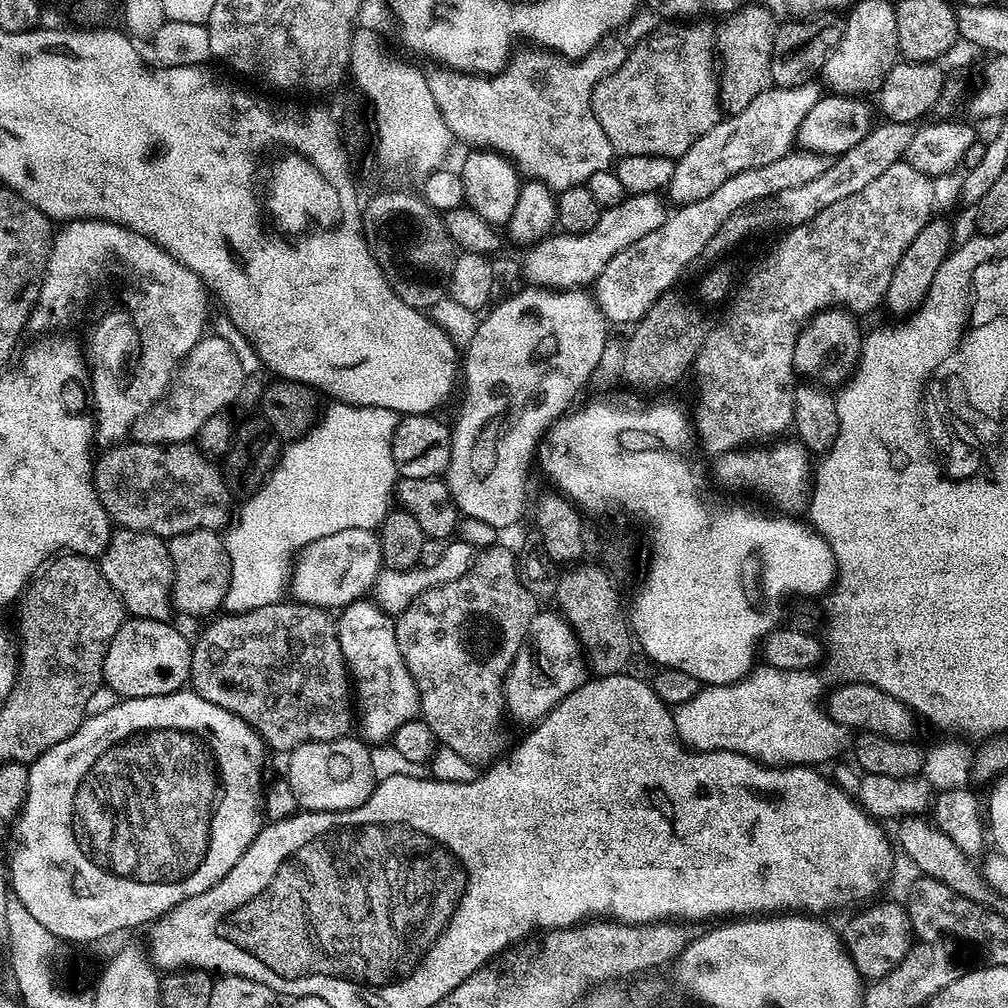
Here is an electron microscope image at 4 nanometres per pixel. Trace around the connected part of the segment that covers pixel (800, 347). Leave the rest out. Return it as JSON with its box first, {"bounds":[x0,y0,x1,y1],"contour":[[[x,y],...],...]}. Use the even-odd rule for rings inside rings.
{"bounds":[792,306,862,386],"contour":[[[835,306],[813,316],[798,334],[798,342],[794,346],[792,367],[797,377],[815,378],[824,386],[832,386],[828,385],[832,383],[840,386],[852,378],[860,365],[862,347],[862,331],[856,325],[856,320],[853,313]]]}

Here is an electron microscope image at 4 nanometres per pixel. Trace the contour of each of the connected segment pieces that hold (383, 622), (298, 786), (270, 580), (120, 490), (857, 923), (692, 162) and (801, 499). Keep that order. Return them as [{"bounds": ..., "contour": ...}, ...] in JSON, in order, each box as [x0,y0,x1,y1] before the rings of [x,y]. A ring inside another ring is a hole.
[{"bounds":[335,598,420,745],"contour":[[[364,598],[339,609],[335,621],[344,663],[348,666],[354,685],[359,735],[369,745],[383,745],[391,741],[398,726],[406,726],[406,722],[417,719],[420,710],[416,683],[402,658],[402,650],[398,650],[396,621],[389,613]]]},{"bounds":[286,738,377,812],"contour":[[[345,738],[310,742],[292,749],[286,779],[299,807],[309,812],[345,812],[362,806],[377,786],[376,775],[370,766],[372,748],[363,739]]]},{"bounds":[223,403,398,613],"contour":[[[329,403],[322,415],[313,424],[308,435],[289,443],[280,453],[272,473],[262,487],[239,505],[238,519],[227,529],[226,547],[230,575],[228,593],[223,607],[229,613],[249,612],[281,599],[282,588],[286,586],[286,564],[284,552],[295,553],[304,545],[338,530],[379,526],[390,511],[391,496],[398,479],[394,458],[391,456],[392,435],[398,421],[397,413],[374,406]]]},{"bounds":[92,442,234,538],"contour":[[[120,442],[115,446],[105,448],[108,449],[101,456],[99,453],[95,457],[92,481],[102,506],[108,512],[109,520],[115,522],[119,527],[139,532],[152,532],[156,536],[165,538],[194,530],[210,530],[219,533],[229,527],[234,516],[234,504],[232,508],[234,497],[228,491],[228,483],[224,480],[223,471],[217,465],[215,468],[212,465],[215,463],[201,452],[195,443],[138,444]]]},{"bounds":[842,903,914,982],"contour":[[[903,903],[871,904],[864,906],[869,908],[862,909],[857,916],[849,918],[844,932],[842,928],[844,946],[861,977],[868,982],[880,980],[886,974],[890,974],[890,970],[894,970],[894,966],[898,966],[902,958],[906,958],[914,943],[908,910]]]},{"bounds":[666,82,821,206],"contour":[[[816,82],[794,88],[770,86],[758,94],[746,110],[725,115],[714,130],[702,134],[702,138],[698,138],[698,142],[676,160],[674,178],[670,178],[666,189],[667,199],[672,199],[676,206],[693,204],[706,198],[706,194],[714,194],[722,182],[734,178],[734,174],[742,174],[742,170],[754,170],[778,162],[778,158],[793,151],[802,118],[810,114],[821,95],[821,85]]]},{"bounds":[715,438,814,514],"contour":[[[789,438],[785,444],[772,442],[769,448],[764,446],[744,446],[739,450],[724,452],[715,457],[716,480],[720,484],[729,484],[732,488],[753,488],[760,496],[768,496],[775,511],[780,514],[800,514],[808,507],[810,489],[814,479],[814,464],[810,453],[803,444]]]}]

